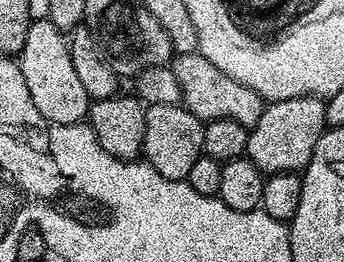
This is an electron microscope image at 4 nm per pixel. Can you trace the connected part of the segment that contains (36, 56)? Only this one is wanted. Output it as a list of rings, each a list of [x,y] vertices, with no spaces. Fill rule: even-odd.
[[[49,19],[30,23],[19,63],[23,82],[27,82],[27,90],[31,90],[31,102],[35,102],[35,110],[39,110],[42,118],[50,124],[80,124],[88,117],[91,101],[71,63],[66,33],[60,32]]]

